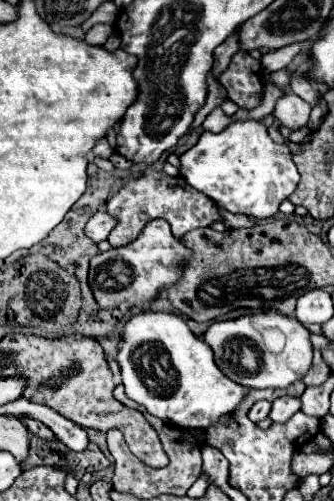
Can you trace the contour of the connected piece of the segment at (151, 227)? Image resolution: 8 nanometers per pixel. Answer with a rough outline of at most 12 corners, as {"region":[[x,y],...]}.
{"region":[[167,221],[91,259],[101,309],[145,307],[191,251]]}

